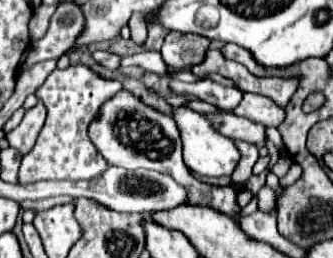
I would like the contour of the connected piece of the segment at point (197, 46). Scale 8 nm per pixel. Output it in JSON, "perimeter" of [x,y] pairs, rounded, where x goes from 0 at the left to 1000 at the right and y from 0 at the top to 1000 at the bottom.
{"perimeter":[[[508,120],[483,213],[502,252],[544,267],[544,260],[574,260],[586,244],[604,244],[622,182],[628,182],[628,151],[604,136],[550,136],[532,120]]]}

